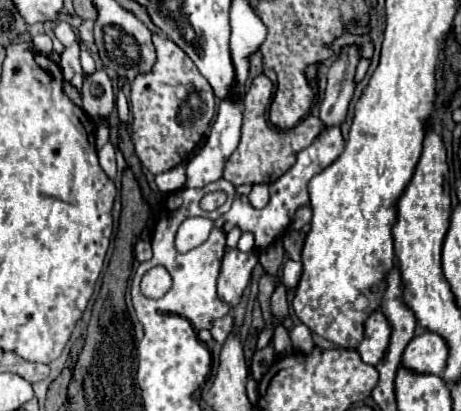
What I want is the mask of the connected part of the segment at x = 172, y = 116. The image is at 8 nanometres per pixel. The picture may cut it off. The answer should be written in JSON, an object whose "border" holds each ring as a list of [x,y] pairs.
{"border":[[[152,34],[152,42],[156,48],[154,70],[150,70],[150,74],[138,74],[130,84],[130,108],[136,154],[142,166],[156,176],[178,166],[184,160],[184,154],[194,150],[196,142],[202,140],[216,114],[216,96],[180,46],[160,34]]]}

